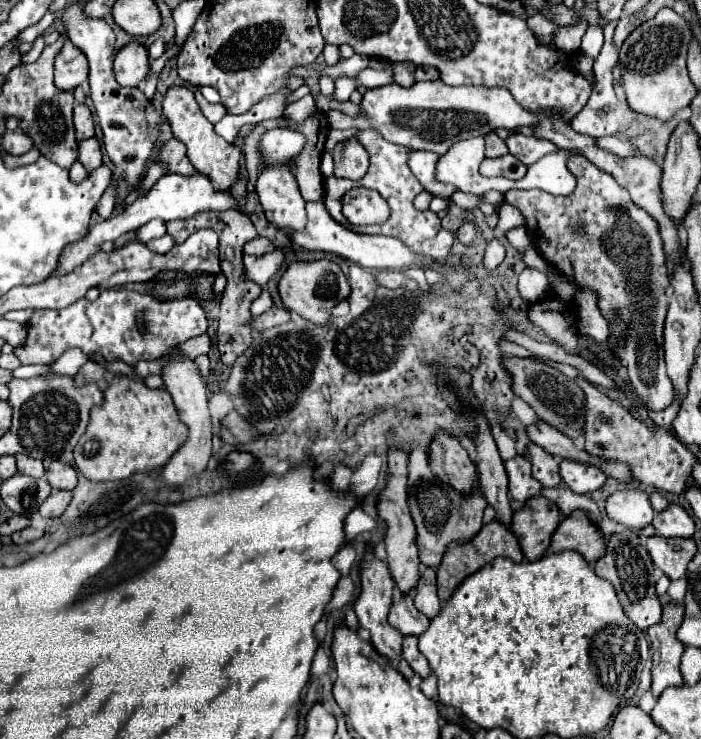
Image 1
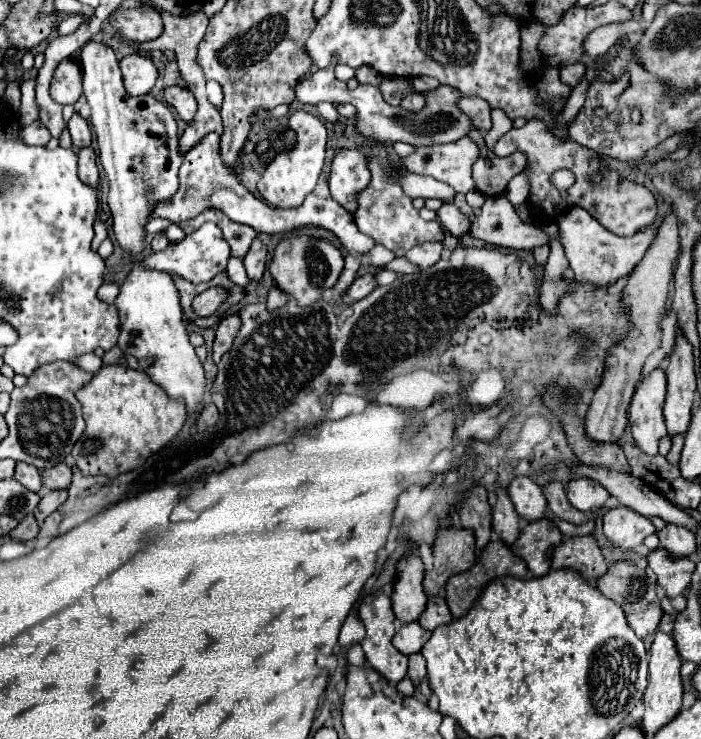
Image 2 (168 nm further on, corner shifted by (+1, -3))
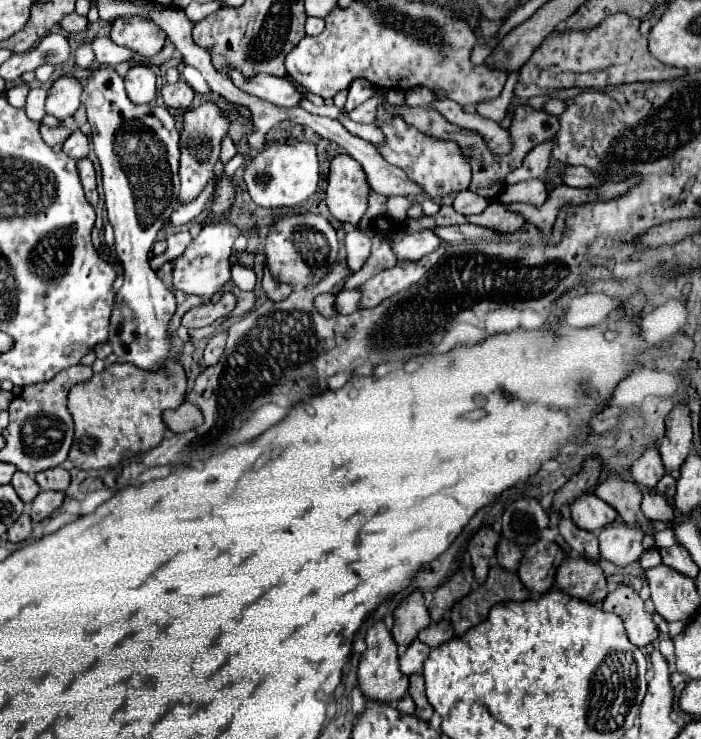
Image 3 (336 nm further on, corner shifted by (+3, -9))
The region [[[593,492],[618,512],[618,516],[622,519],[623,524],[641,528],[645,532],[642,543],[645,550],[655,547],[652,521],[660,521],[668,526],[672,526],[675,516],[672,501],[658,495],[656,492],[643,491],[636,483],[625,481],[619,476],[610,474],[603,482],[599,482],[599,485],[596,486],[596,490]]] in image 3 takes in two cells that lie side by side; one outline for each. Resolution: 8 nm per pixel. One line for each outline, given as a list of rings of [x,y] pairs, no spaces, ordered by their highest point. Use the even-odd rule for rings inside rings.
[[[610,474],[603,482],[599,482],[593,492],[618,512],[623,524],[641,528],[645,532],[642,543],[645,550],[655,547],[652,521],[644,515],[641,509],[643,489],[639,488],[636,483]]]
[[[644,491],[641,509],[643,509],[644,515],[647,515],[651,521],[660,521],[668,526],[672,526],[675,516],[672,501],[658,495],[658,493]]]

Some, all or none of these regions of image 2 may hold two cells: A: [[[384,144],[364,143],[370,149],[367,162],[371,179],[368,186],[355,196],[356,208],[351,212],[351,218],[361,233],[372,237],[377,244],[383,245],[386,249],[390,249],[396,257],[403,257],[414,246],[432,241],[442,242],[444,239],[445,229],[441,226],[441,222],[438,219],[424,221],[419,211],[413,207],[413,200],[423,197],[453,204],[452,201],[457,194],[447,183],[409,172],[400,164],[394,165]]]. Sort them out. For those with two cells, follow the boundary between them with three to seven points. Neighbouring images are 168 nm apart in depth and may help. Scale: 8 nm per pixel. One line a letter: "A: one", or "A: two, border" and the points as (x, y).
A: two, border (404, 169), (398, 179), (403, 191), (412, 200)

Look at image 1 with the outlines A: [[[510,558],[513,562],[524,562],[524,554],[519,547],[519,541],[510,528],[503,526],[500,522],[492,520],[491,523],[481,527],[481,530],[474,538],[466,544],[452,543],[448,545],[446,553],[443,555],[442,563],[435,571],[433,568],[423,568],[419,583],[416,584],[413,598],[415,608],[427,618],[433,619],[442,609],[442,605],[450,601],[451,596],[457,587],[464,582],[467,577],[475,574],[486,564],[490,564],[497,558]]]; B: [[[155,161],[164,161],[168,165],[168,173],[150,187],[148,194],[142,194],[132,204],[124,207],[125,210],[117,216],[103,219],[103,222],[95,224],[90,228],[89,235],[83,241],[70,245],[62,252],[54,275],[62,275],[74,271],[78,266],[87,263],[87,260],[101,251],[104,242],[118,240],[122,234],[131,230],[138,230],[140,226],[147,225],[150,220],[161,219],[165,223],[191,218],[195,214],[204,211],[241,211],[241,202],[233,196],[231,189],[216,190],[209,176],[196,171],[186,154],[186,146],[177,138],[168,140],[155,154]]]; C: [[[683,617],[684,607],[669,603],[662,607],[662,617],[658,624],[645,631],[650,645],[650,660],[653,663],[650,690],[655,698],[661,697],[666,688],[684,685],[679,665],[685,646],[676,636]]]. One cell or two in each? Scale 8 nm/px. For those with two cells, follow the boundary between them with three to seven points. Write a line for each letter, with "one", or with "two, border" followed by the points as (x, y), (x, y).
A: two, border (436, 571), (437, 595), (443, 603)
B: two, border (195, 171), (191, 173), (168, 173)
C: one

